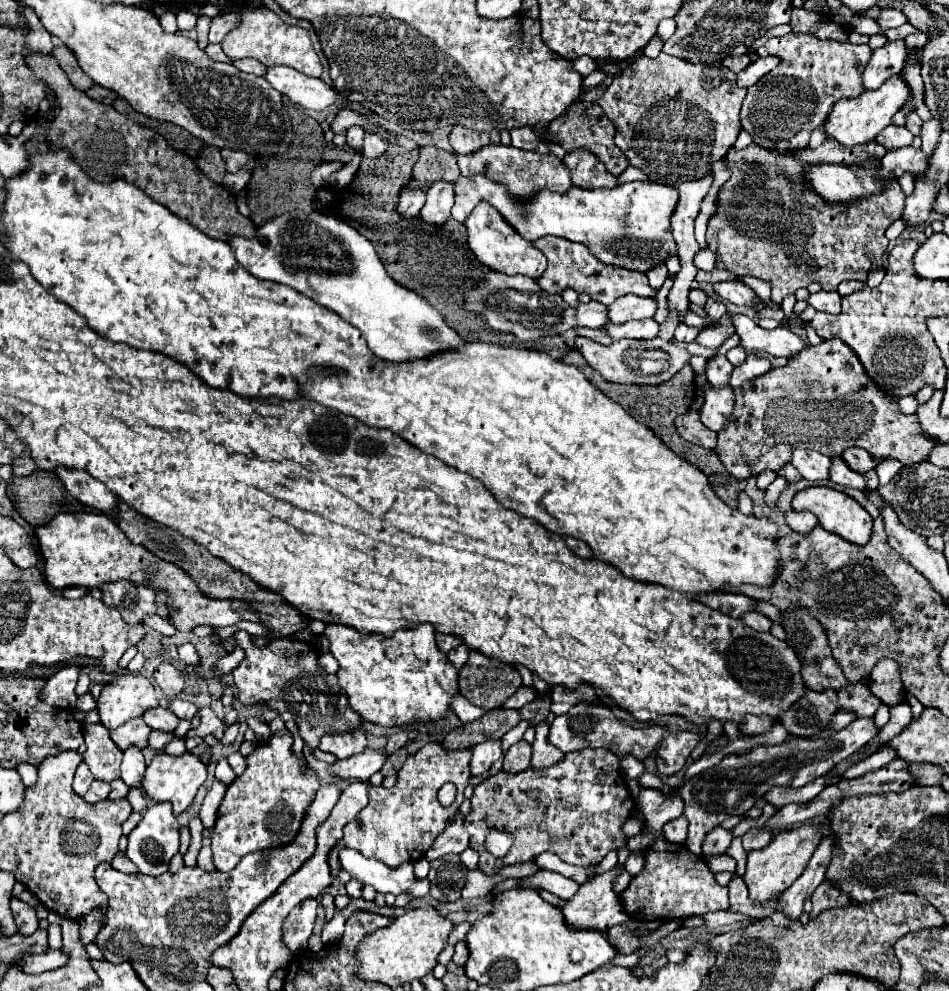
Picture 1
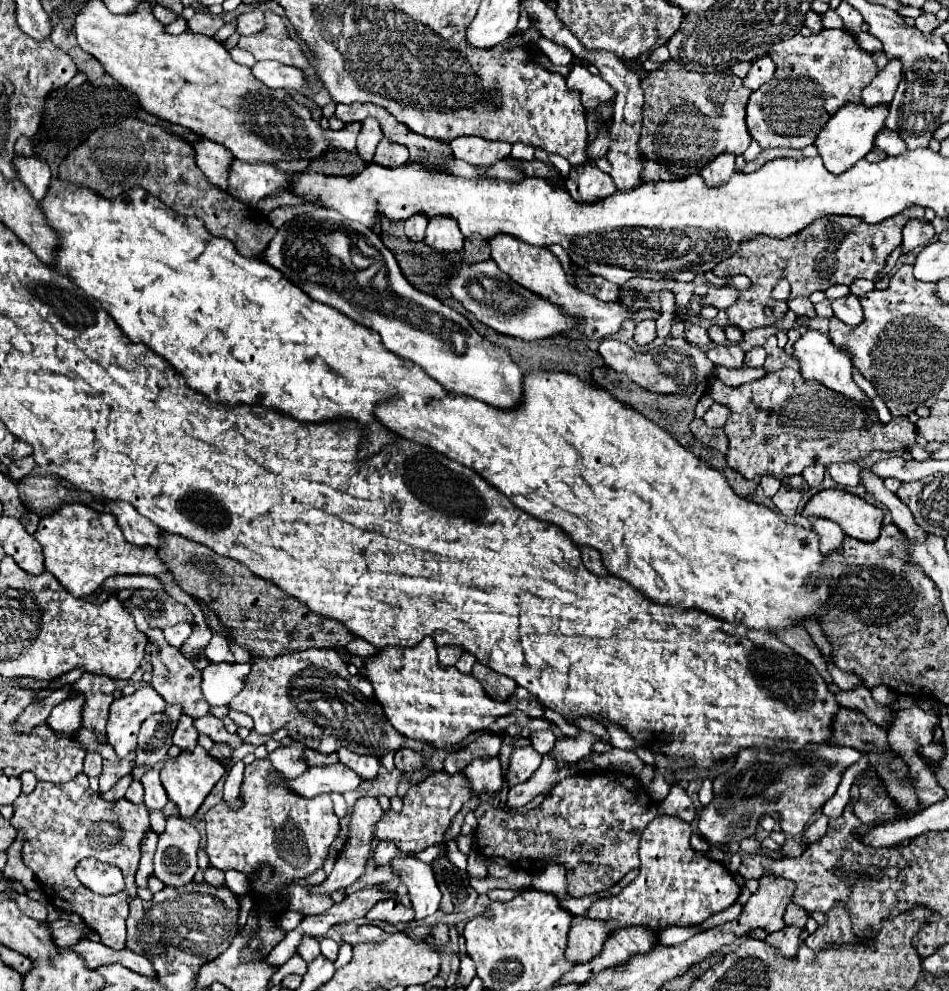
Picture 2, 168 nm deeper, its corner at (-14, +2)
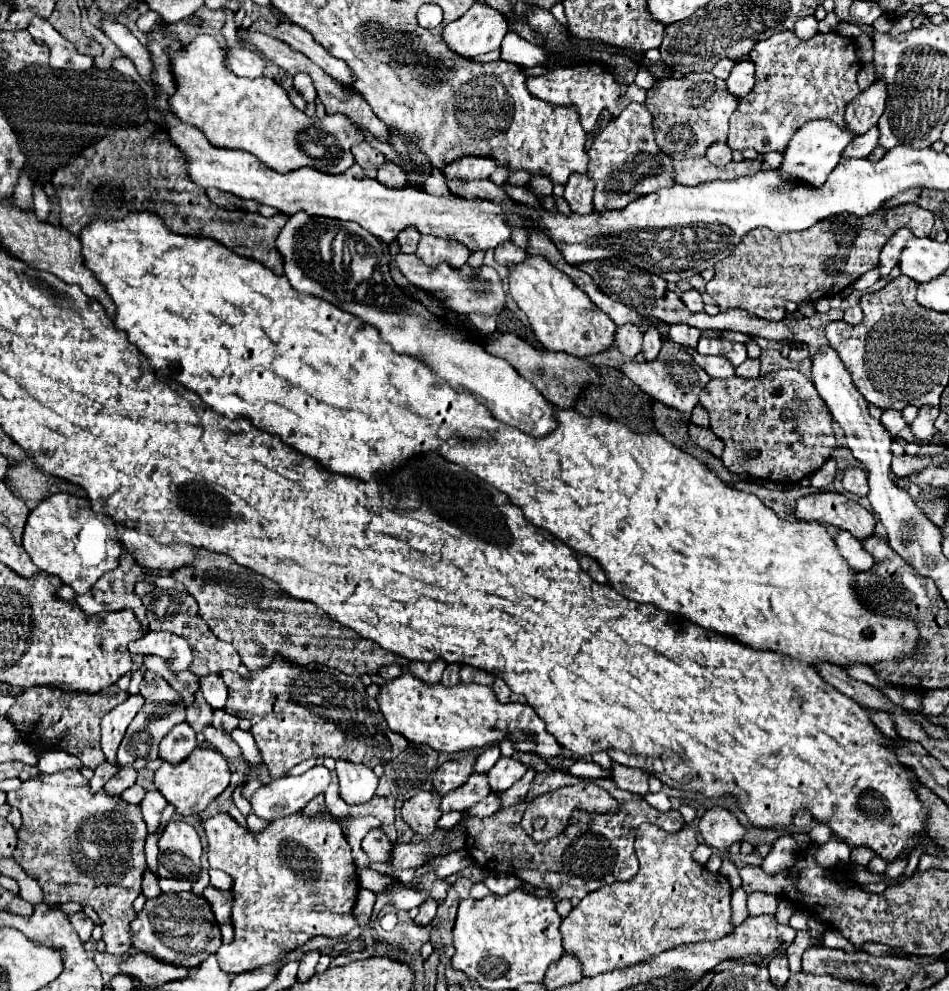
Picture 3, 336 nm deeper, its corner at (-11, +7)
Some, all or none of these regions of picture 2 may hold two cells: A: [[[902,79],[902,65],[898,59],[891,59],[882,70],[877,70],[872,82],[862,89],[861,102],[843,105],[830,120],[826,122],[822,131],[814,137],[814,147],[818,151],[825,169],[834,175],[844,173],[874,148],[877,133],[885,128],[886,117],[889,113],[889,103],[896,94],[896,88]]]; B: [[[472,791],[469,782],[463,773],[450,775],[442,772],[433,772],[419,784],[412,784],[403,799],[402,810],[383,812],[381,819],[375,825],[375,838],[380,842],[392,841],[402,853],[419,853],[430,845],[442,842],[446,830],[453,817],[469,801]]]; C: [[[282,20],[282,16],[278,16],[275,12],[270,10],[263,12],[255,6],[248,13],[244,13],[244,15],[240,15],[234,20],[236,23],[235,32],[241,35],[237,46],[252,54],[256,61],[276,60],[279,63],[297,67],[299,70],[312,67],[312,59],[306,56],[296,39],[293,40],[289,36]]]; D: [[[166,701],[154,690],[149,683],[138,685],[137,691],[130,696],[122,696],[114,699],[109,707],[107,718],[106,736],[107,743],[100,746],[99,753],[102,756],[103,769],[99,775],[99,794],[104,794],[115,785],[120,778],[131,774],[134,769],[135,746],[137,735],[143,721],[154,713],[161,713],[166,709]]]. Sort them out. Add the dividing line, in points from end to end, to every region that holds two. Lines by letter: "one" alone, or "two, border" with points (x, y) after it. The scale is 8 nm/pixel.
A: two, border (861, 103), (865, 105), (886, 104), (888, 106)
B: one
C: two, border (264, 12), (264, 27), (251, 35), (241, 36)
D: two, border (107, 741), (120, 758), (130, 752), (134, 752)

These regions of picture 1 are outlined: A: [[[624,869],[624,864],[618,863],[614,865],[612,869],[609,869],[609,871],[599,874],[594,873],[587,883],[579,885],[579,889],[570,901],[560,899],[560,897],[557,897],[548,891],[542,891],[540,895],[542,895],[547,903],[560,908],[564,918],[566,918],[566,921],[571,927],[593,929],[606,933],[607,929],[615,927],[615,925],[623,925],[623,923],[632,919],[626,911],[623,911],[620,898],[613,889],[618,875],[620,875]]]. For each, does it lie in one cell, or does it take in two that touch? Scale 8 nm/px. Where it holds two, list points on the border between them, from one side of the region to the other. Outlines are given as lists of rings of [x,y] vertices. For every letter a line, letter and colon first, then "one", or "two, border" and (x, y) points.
A: one

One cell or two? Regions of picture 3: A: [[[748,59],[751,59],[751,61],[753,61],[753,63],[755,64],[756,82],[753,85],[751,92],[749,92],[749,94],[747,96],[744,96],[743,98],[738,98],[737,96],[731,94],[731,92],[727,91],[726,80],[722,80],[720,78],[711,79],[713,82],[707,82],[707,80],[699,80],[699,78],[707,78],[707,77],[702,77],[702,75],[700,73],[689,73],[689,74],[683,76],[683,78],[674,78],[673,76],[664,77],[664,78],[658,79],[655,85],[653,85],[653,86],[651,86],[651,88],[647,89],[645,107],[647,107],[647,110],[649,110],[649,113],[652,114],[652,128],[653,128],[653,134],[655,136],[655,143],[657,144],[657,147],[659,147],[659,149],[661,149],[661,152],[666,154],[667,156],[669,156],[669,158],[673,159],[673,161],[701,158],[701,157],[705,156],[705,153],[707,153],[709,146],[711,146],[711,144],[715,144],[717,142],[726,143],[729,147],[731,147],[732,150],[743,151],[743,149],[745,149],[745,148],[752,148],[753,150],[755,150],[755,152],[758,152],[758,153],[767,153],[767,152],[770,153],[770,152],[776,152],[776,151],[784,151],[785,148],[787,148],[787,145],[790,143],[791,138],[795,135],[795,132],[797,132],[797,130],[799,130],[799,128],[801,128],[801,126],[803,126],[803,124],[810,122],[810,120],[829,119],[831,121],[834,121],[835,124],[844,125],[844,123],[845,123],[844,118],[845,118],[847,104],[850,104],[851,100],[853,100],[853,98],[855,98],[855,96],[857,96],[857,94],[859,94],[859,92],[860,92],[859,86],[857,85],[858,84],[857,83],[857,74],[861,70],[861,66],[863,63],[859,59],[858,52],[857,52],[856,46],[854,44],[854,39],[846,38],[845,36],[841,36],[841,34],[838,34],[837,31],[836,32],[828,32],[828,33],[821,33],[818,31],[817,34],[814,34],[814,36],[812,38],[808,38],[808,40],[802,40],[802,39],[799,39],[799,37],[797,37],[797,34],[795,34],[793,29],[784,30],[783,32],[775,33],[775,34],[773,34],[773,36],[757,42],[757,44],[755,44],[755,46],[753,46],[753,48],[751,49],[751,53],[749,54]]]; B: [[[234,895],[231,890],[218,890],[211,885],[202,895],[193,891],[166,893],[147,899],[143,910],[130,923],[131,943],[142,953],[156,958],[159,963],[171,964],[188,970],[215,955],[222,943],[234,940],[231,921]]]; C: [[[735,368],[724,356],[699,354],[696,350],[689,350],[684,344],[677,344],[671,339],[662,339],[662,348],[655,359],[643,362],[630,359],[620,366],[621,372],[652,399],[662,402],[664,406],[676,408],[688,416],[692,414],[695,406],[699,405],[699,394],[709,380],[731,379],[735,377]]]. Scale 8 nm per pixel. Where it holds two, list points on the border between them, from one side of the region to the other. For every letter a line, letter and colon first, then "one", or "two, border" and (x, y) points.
A: two, border (740, 98), (729, 118), (726, 142)
B: two, border (202, 894), (210, 905), (220, 927), (222, 942)
C: two, border (689, 350), (692, 359), (712, 378)

